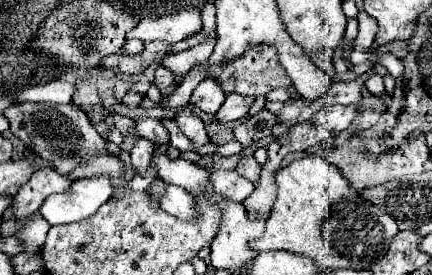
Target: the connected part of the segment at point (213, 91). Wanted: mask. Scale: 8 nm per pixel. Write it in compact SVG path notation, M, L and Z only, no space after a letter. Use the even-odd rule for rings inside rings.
M203 80L201 84L197 84L197 88L191 94L191 104L207 114L215 114L221 108L223 100L225 100L225 94L221 92L215 80Z

